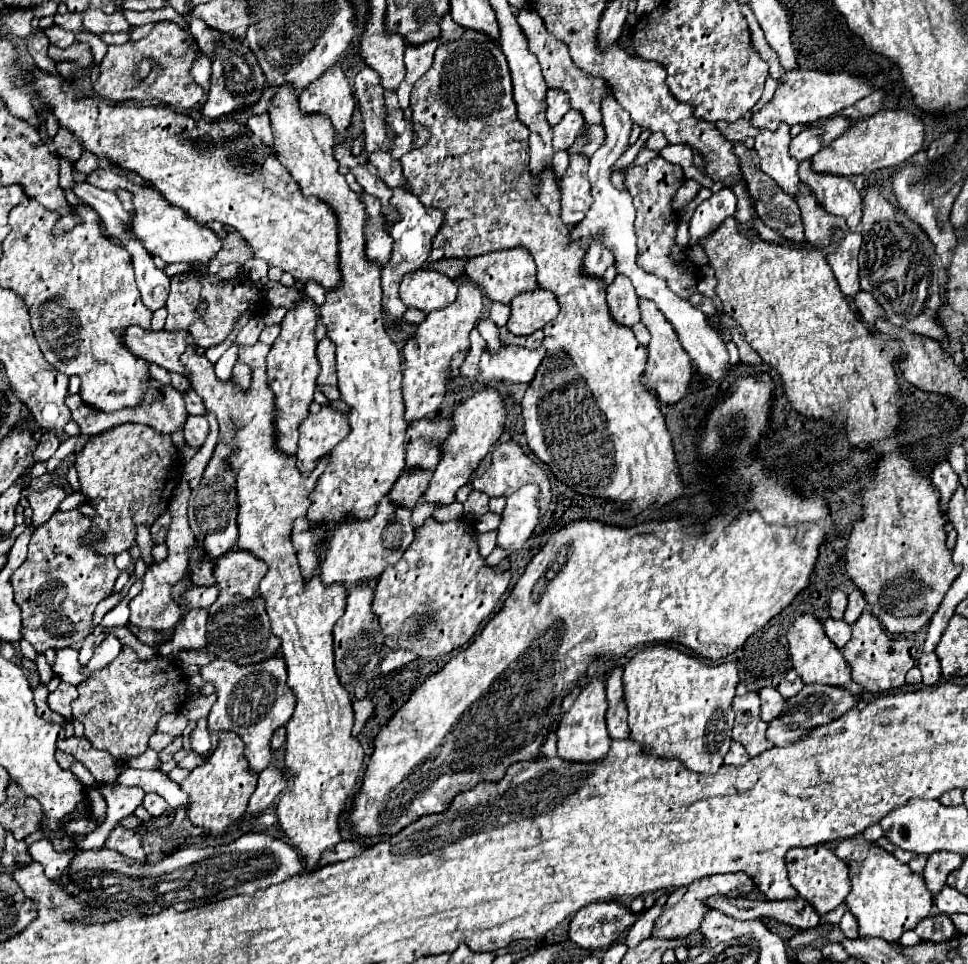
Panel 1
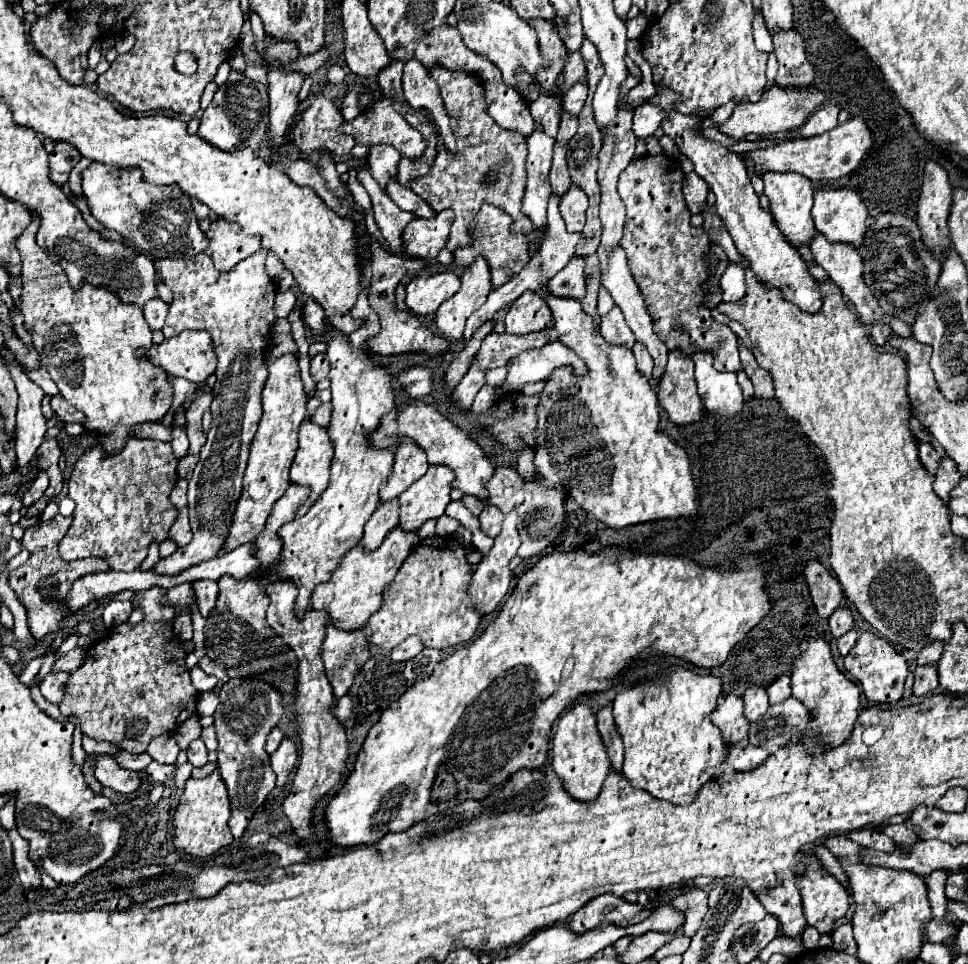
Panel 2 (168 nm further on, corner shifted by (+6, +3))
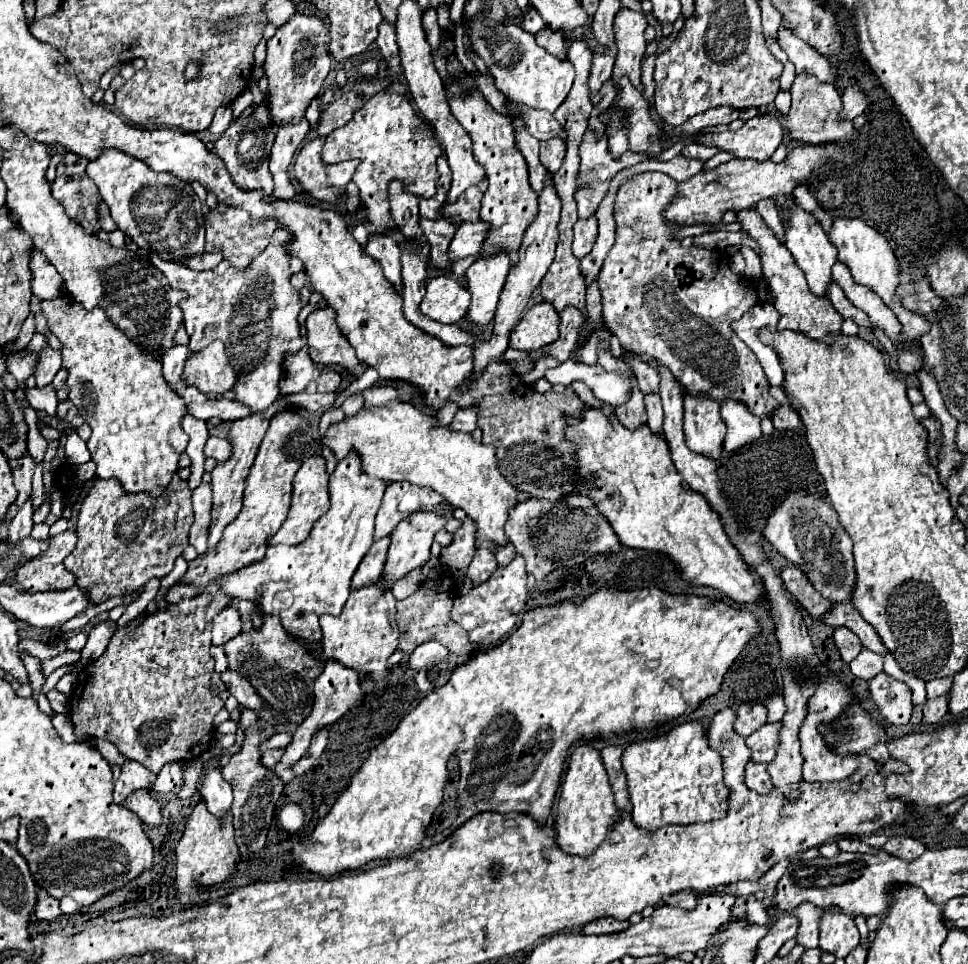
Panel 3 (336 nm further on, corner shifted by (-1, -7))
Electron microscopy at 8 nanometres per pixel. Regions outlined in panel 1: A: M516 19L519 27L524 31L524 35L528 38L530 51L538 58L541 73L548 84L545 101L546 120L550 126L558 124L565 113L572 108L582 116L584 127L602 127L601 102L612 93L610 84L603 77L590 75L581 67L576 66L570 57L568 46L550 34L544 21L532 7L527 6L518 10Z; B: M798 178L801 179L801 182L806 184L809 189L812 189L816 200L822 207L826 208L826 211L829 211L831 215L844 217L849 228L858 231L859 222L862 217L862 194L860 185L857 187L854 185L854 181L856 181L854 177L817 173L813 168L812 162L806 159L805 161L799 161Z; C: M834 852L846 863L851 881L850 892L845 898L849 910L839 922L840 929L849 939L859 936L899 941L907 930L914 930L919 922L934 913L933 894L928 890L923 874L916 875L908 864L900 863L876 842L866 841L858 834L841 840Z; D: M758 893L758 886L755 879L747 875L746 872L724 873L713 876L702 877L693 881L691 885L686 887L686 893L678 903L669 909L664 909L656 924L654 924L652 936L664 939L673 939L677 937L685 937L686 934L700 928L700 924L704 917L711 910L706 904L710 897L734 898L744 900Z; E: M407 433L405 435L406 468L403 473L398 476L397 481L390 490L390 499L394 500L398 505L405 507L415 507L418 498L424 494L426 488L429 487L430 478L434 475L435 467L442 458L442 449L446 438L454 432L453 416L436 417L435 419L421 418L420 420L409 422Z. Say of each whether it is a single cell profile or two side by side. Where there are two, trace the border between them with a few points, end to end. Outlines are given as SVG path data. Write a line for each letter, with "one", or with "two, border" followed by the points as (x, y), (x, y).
A: two, border (548, 88), (561, 89), (569, 99), (571, 107)
B: one
C: two, border (849, 909), (849, 912), (857, 921), (859, 935)
D: one
E: two, border (406, 468), (409, 466), (421, 466), (434, 469)

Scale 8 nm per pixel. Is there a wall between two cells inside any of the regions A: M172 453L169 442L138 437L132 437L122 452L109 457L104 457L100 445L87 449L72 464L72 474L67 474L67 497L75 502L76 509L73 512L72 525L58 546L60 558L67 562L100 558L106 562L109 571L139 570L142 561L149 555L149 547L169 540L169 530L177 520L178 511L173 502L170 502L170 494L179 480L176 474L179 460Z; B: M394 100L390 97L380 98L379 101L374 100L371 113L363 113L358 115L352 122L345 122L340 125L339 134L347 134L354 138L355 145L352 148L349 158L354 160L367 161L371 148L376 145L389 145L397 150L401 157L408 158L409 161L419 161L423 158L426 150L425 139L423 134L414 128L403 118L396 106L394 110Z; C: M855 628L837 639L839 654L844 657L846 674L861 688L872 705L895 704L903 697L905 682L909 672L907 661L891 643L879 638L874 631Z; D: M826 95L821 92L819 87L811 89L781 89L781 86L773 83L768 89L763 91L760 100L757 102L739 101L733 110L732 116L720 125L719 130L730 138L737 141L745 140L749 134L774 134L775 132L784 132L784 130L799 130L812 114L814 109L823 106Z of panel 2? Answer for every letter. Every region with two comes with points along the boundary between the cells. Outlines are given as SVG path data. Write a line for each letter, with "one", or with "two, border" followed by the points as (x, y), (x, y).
A: one
B: one
C: two, border (859, 630), (858, 639), (845, 657)
D: one

